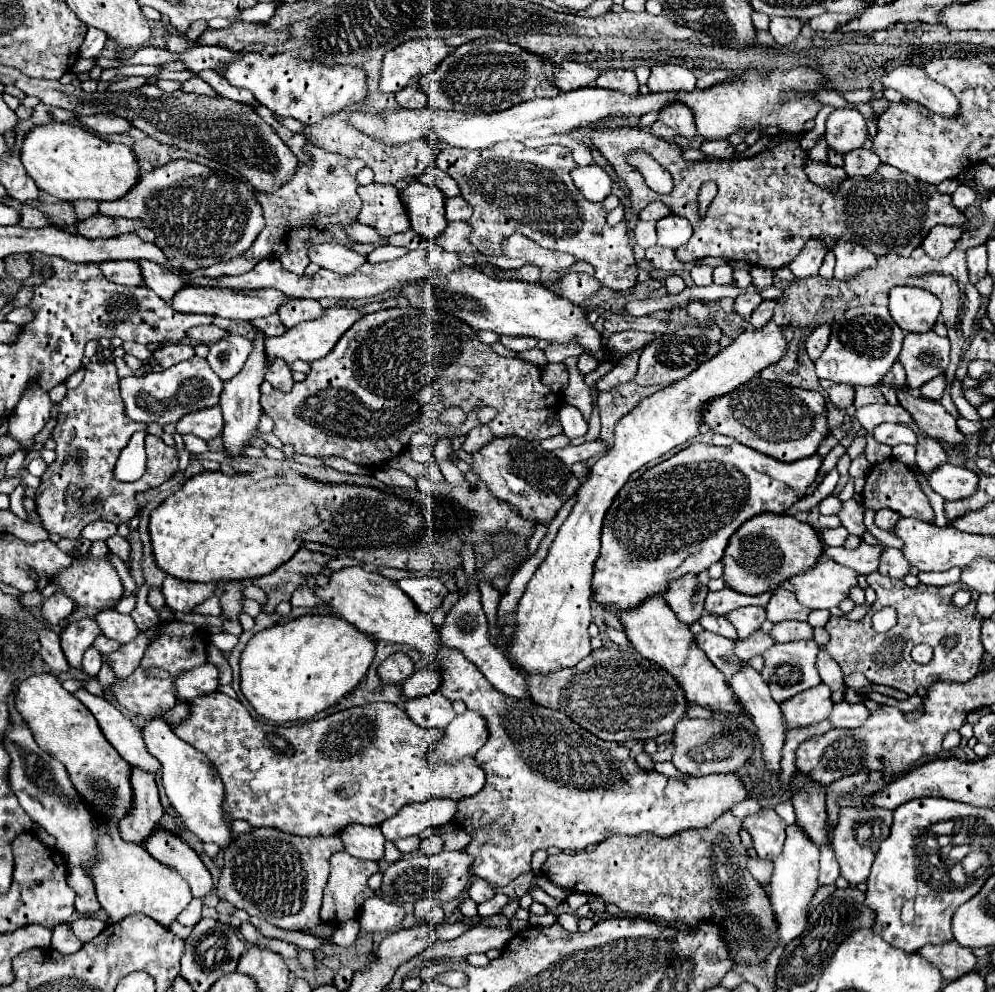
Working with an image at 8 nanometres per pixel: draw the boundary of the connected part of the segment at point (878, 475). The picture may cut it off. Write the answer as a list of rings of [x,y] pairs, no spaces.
[[[889,457],[889,459],[885,459],[885,461],[881,461],[881,463],[871,467],[861,497],[863,497],[863,505],[867,509],[871,509],[871,511],[893,509],[901,517],[915,517],[915,519],[929,521],[929,523],[935,521],[935,515],[933,515],[933,509],[929,505],[929,499],[919,489],[917,481],[915,481],[915,473],[907,465],[903,465],[901,461],[897,461],[893,457]]]

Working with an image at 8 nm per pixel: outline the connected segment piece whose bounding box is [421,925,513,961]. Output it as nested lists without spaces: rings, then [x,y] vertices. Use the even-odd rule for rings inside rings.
[[[477,925],[463,933],[457,939],[451,941],[437,941],[431,947],[427,947],[421,953],[423,961],[433,961],[433,959],[443,959],[443,957],[453,957],[453,959],[463,959],[471,953],[485,953],[489,949],[503,949],[507,941],[513,937],[513,931],[501,931],[485,925]]]

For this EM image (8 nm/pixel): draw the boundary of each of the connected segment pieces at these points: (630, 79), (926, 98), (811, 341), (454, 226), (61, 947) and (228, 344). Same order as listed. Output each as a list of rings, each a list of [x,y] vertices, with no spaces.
[[[605,69],[595,81],[605,89],[621,89],[621,91],[637,91],[639,83],[631,69]]]
[[[897,67],[881,79],[883,87],[893,87],[909,101],[925,105],[929,111],[953,119],[959,115],[959,101],[945,85],[937,85],[919,67]]]
[[[821,325],[821,327],[817,327],[817,329],[809,335],[809,339],[807,339],[807,343],[805,343],[805,349],[807,349],[811,361],[817,361],[819,355],[825,351],[825,347],[827,347],[827,343],[829,343],[829,333],[831,333],[831,331],[829,331],[829,325]]]
[[[451,221],[435,243],[441,245],[445,251],[455,251],[455,253],[471,255],[475,249],[469,243],[469,235],[471,235],[471,225],[469,223]]]
[[[57,925],[53,929],[53,941],[51,941],[51,947],[59,953],[75,953],[83,947],[83,943],[69,931],[69,925]]]
[[[229,335],[209,345],[207,361],[223,381],[229,381],[243,369],[251,351],[253,351],[253,341],[249,337]]]

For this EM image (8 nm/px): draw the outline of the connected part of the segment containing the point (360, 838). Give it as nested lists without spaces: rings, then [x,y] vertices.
[[[355,825],[355,827],[351,827],[345,843],[347,843],[347,853],[351,853],[353,857],[371,859],[371,861],[383,859],[385,837],[379,827]]]

